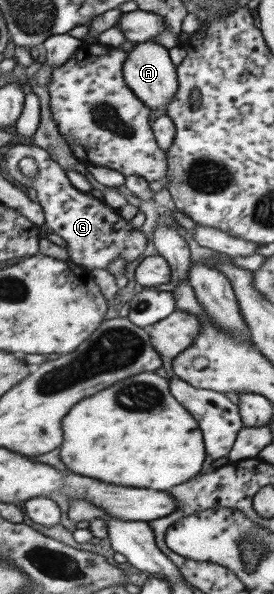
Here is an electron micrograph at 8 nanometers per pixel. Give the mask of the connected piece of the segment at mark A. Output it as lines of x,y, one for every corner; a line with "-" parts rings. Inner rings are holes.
154,39
135,42
132,49
126,52
126,58
122,62
122,77
126,86
132,90
136,98
140,98
143,105
158,112
164,112
167,102
178,88
175,65
171,62
168,51
169,49
162,44
154,42

